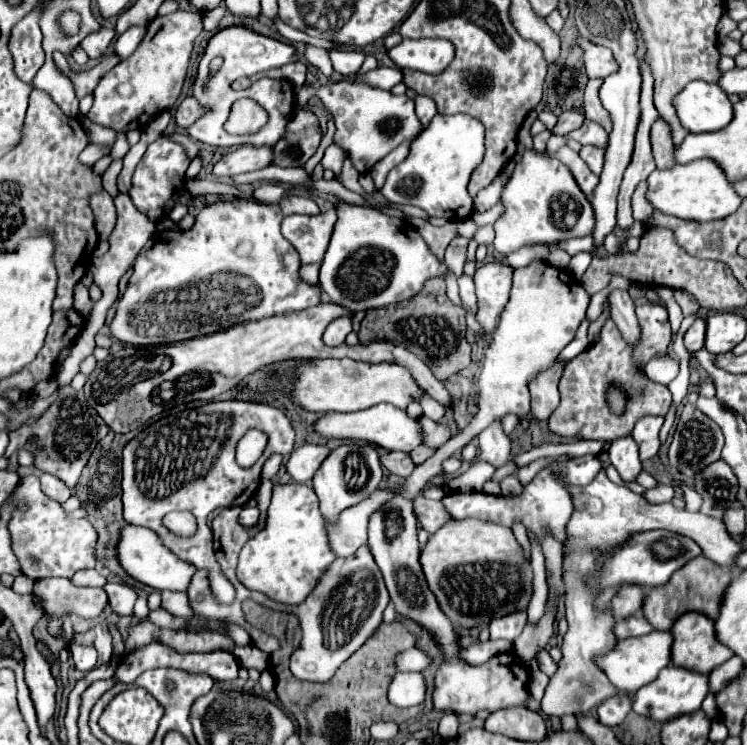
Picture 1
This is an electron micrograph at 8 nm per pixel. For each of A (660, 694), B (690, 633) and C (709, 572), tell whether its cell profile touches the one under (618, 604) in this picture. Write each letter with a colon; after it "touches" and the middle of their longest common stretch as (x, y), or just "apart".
A: apart
B: apart
C: touches (643, 600)

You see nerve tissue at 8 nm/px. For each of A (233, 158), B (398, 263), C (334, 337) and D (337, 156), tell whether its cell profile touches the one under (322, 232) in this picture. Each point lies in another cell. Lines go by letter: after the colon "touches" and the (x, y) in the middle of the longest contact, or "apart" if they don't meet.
A: apart
B: touches (331, 234)
C: apart
D: apart

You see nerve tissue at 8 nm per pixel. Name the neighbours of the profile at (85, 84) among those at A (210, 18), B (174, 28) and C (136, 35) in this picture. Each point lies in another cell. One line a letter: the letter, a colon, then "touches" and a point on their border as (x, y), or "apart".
A: apart
B: touches (104, 75)
C: touches (115, 55)

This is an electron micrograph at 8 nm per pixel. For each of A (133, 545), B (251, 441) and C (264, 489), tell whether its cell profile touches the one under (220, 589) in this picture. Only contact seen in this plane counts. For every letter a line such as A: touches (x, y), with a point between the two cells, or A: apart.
A: touches (164, 543)
B: touches (260, 455)
C: touches (257, 488)

